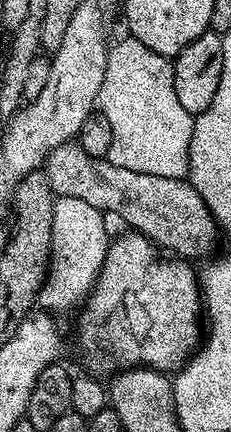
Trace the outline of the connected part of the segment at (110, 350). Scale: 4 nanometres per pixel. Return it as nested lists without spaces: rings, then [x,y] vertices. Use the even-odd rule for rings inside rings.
[[[131,230],[125,231],[109,243],[105,264],[102,266],[101,272],[98,274],[97,280],[92,286],[92,291],[82,304],[84,314],[80,322],[80,344],[88,351],[89,358],[92,359],[102,371],[108,372],[107,374],[112,374],[117,370],[123,370],[125,368],[141,367],[155,368],[158,372],[172,374],[184,367],[188,357],[195,353],[202,340],[202,293],[200,290],[200,277],[197,269],[195,267],[192,269],[188,264],[191,263],[189,263],[187,259],[173,258],[171,255],[161,254],[158,251],[157,245],[153,244],[148,237],[141,236],[139,232],[133,232]]]

